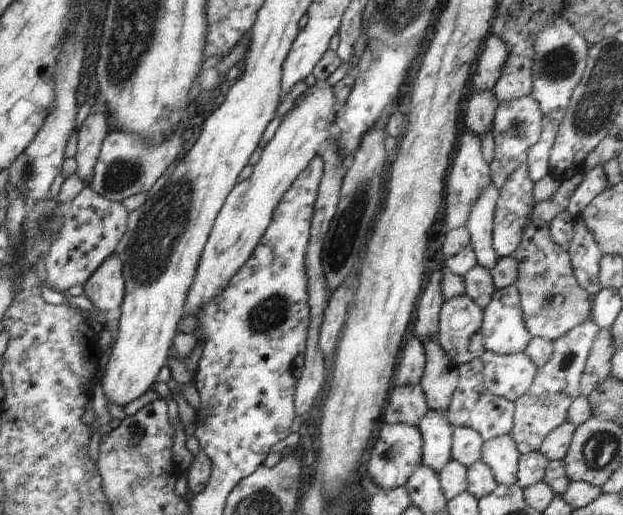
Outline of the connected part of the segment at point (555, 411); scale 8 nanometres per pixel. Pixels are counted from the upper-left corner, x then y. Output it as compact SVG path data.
M591 320L576 326L553 343L552 357L544 366L537 368L534 383L526 394L514 401L514 428L511 432L514 443L521 454L540 451L541 443L552 430L567 421L568 410L581 396L582 374L586 367L592 344L598 336L599 327Z

